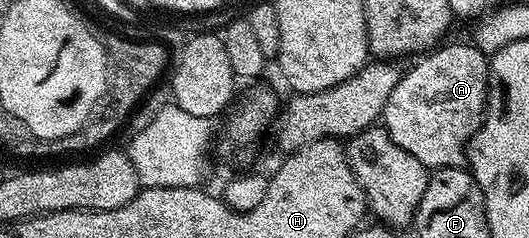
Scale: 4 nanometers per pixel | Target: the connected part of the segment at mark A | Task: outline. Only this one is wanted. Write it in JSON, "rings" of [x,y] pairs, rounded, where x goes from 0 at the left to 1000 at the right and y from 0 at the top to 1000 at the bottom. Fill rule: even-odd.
{"rings":[[[854,181],[849,197],[832,189],[800,239],[788,244],[781,261],[788,265],[773,298],[769,286],[758,311],[752,357],[745,357],[745,391],[737,391],[737,424],[730,424],[726,445],[726,546],[737,559],[737,576],[750,609],[760,609],[760,626],[767,626],[767,643],[790,660],[790,676],[798,676],[798,693],[811,710],[877,702],[885,685],[885,609],[892,597],[892,567],[915,504],[926,361],[924,252],[905,197],[885,181]]]}

